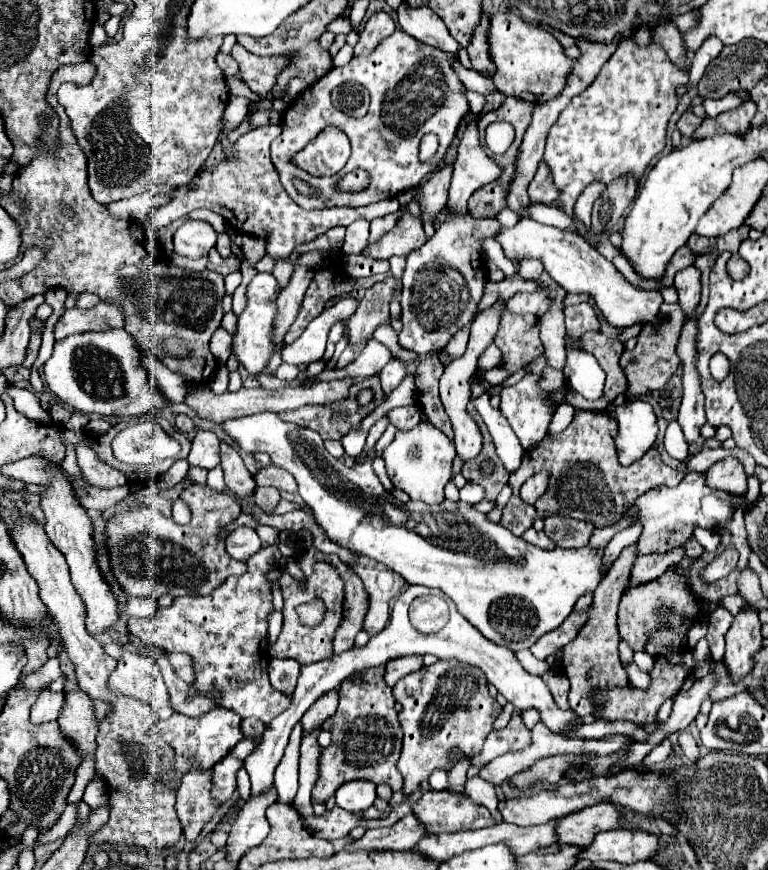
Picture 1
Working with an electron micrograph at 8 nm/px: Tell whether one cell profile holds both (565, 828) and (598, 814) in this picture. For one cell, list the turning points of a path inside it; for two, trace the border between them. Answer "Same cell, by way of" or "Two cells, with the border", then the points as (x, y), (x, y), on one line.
Same cell, by way of (581, 829)

